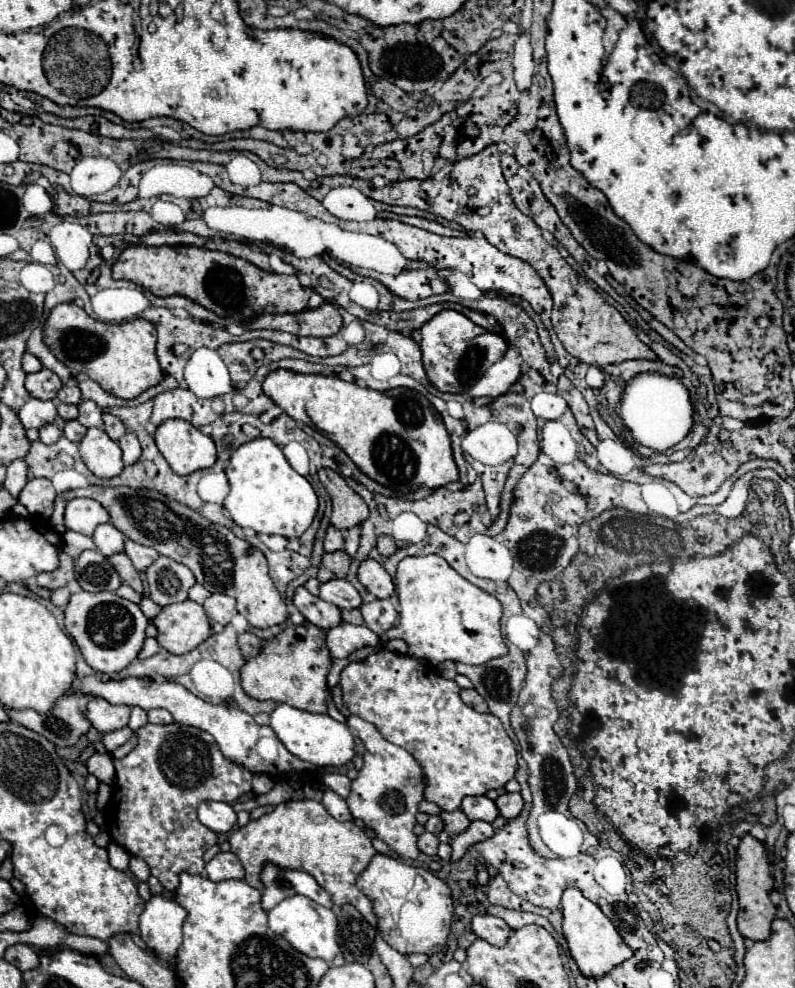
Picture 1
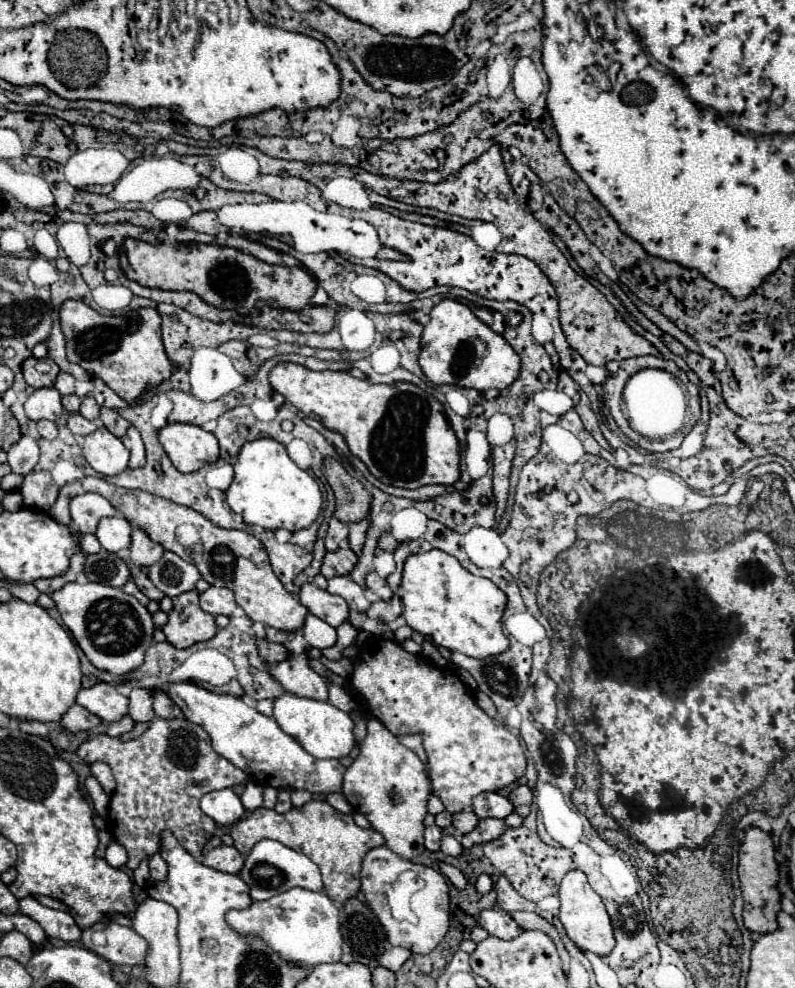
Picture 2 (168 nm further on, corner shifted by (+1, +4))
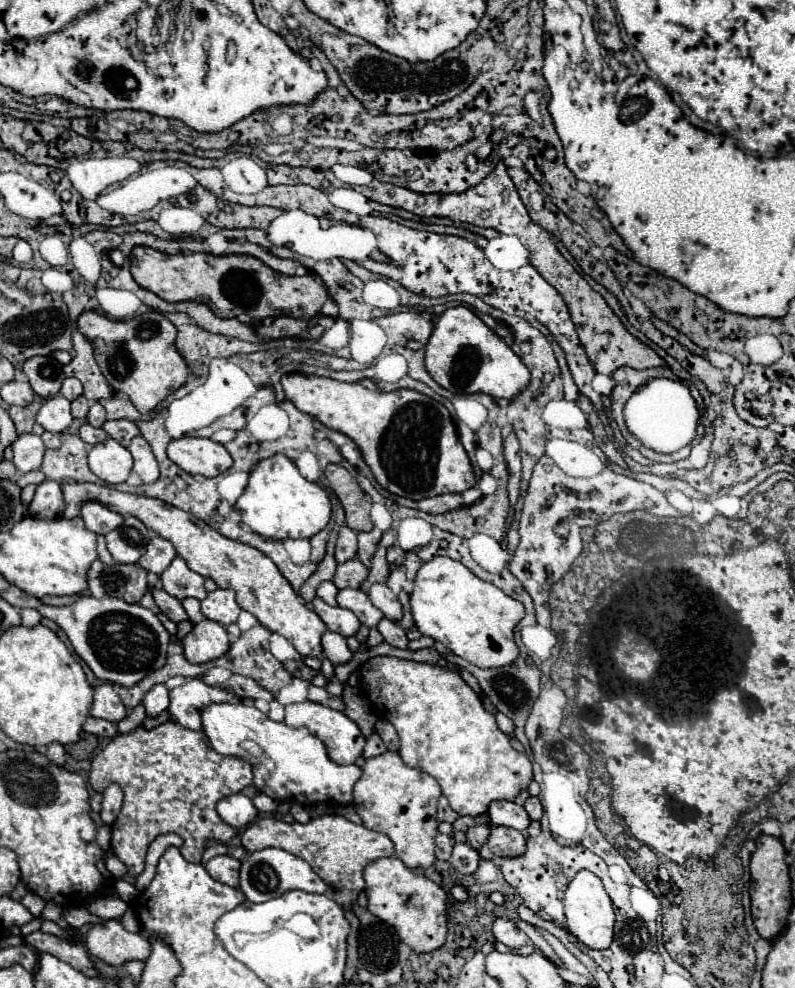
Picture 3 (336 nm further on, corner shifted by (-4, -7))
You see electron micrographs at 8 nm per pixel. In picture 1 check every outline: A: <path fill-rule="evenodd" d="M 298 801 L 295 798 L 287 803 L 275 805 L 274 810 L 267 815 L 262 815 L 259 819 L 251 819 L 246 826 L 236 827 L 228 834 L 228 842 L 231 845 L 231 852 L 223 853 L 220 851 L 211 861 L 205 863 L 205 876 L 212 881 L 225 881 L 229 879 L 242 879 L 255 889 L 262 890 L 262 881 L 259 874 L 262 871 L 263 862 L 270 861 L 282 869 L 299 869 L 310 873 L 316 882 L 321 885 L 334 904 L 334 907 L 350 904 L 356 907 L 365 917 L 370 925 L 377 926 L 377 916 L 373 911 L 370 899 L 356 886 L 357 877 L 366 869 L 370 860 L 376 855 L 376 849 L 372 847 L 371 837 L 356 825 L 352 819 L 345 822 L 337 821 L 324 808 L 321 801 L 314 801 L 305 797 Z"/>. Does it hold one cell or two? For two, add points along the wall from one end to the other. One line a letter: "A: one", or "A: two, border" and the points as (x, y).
A: two, border (230, 852), (241, 862), (245, 879)

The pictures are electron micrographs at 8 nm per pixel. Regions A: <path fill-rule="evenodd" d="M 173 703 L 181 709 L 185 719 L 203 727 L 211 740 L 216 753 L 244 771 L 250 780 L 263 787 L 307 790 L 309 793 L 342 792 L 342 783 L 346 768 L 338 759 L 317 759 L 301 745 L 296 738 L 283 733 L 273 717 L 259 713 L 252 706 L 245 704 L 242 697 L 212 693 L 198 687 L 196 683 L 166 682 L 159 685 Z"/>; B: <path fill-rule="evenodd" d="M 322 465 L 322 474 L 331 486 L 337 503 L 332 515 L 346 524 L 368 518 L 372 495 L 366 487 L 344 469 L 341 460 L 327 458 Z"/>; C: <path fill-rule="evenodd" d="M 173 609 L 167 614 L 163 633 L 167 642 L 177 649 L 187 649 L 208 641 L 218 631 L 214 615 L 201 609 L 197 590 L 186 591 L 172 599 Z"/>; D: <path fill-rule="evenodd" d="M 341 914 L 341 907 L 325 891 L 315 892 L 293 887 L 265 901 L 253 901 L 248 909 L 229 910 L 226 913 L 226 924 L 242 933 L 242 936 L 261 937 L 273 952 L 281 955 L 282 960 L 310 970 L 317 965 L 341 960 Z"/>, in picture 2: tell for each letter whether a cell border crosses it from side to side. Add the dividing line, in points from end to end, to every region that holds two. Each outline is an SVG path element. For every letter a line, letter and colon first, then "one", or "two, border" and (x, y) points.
A: one
B: one
C: one
D: one

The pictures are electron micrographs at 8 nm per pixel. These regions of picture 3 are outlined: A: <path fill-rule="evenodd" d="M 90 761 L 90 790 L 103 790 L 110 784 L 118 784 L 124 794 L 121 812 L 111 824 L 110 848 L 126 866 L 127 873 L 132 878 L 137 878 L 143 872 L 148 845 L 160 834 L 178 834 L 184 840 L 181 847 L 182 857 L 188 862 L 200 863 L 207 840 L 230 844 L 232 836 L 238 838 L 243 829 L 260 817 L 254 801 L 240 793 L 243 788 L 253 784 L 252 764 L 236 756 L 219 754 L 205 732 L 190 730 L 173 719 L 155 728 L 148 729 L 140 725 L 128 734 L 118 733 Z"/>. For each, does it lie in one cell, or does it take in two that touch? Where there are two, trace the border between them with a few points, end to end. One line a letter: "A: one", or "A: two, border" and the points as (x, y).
A: two, border (239, 793), (232, 793), (222, 797), (216, 803), (215, 810), (227, 823), (240, 831)

